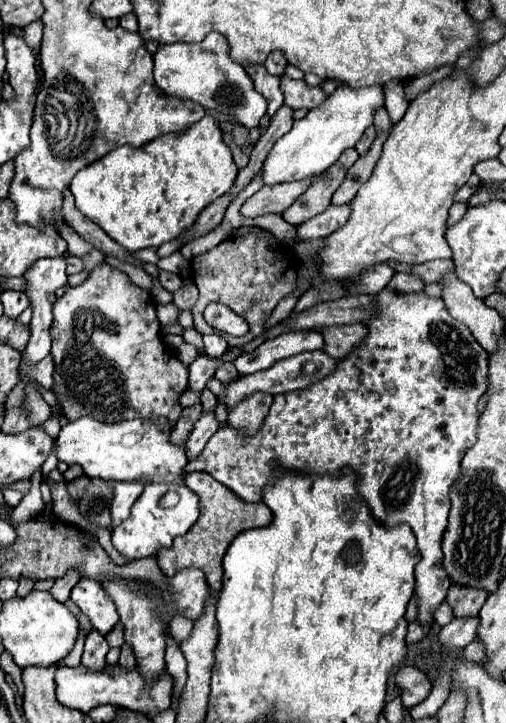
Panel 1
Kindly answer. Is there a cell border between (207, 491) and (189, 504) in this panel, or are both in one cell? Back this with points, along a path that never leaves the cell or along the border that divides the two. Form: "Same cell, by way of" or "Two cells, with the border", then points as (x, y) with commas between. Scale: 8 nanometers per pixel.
Two cells, with the border (173, 540), (176, 537), (184, 536), (200, 516), (199, 496), (190, 488), (187, 488), (184, 483)

